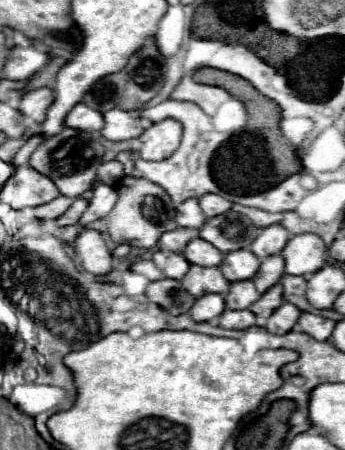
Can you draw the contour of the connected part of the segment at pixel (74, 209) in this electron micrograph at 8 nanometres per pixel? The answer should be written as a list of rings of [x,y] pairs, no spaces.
[[[76,198],[74,200],[74,204],[60,216],[60,218],[56,218],[56,224],[58,226],[68,226],[68,224],[76,224],[78,222],[78,218],[82,216],[82,212],[86,210],[86,206],[88,206],[88,202],[86,200],[82,200],[82,198]]]

